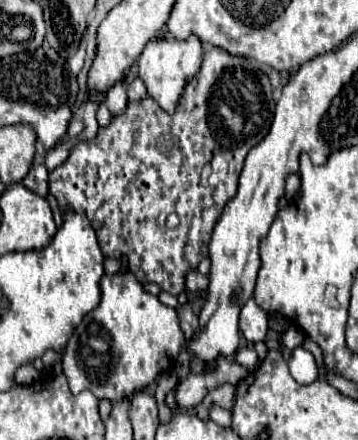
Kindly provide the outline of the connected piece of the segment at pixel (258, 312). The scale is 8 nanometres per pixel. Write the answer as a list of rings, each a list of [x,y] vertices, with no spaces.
[[[250,298],[244,306],[244,312],[240,312],[240,330],[244,332],[248,342],[262,342],[268,330],[268,314],[256,304],[254,298]]]

